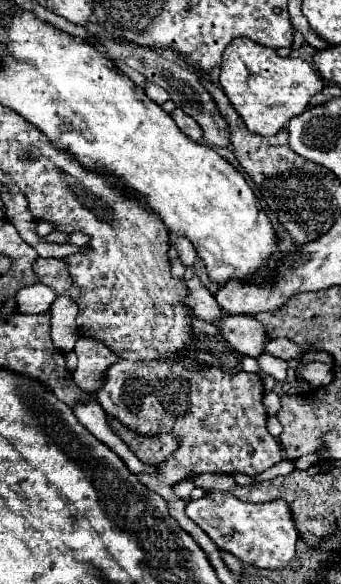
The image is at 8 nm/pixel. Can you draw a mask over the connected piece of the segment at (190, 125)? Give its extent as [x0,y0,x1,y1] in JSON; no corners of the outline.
[171,107,203,141]

